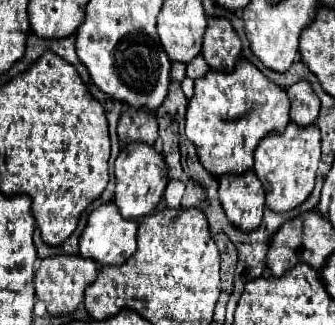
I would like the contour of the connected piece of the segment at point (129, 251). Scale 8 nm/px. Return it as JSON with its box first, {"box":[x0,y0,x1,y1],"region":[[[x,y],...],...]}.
{"box":[80,202,138,264],"region":[[[114,202],[100,204],[90,212],[86,228],[80,234],[80,256],[92,258],[98,264],[124,264],[136,252],[136,228],[138,224],[134,220],[126,220],[120,216]]]}

